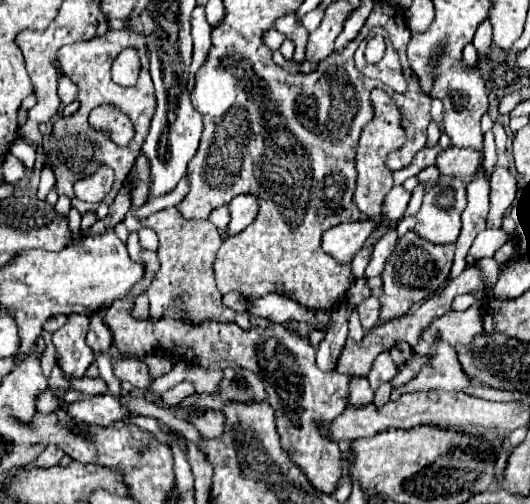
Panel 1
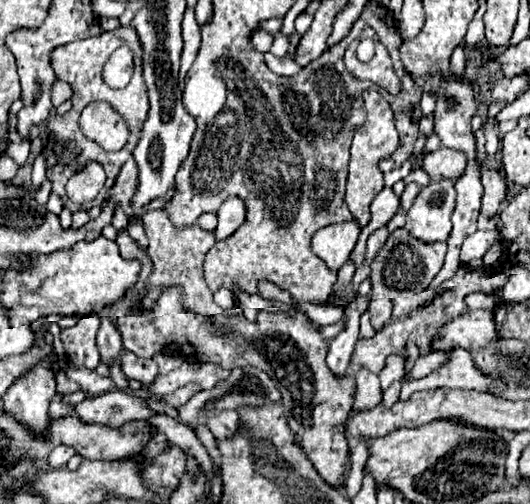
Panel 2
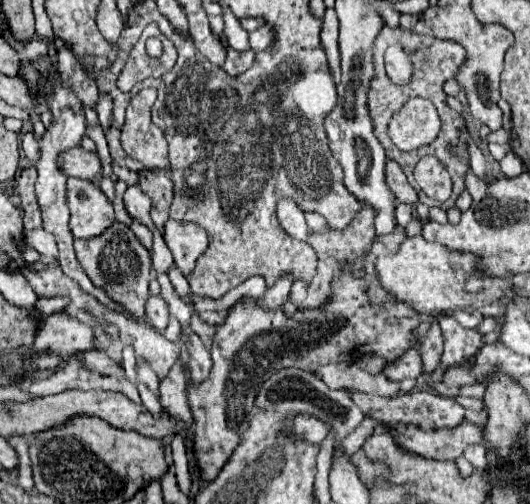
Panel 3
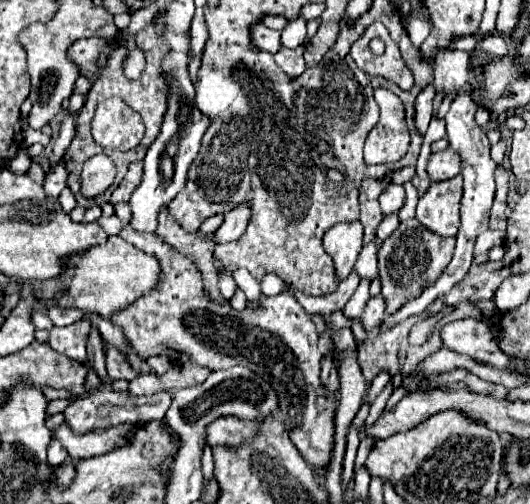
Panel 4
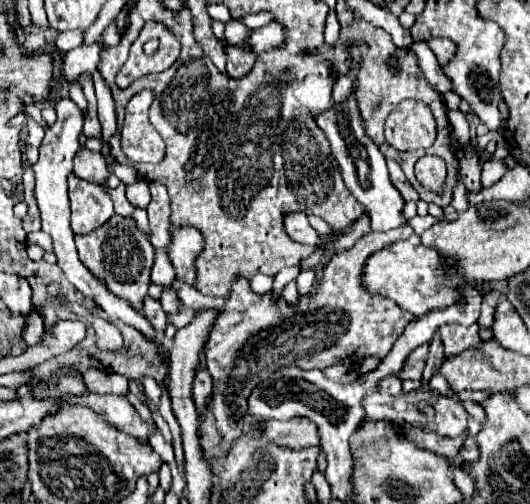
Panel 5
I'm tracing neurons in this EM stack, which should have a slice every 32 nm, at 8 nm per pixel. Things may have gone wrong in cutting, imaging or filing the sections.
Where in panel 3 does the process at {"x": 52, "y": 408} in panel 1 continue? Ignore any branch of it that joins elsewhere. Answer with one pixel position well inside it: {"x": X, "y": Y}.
{"x": 478, "y": 418}

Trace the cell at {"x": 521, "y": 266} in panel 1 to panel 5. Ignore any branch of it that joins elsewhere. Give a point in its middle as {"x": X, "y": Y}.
{"x": 14, "y": 291}

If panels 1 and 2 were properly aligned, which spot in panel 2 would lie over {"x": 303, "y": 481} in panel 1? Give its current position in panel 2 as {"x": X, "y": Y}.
{"x": 313, "y": 479}

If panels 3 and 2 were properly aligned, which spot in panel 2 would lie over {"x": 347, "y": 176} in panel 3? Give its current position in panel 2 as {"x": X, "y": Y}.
{"x": 172, "y": 178}

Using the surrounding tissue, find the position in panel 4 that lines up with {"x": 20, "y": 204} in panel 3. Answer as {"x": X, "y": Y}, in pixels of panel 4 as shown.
{"x": 509, "y": 204}

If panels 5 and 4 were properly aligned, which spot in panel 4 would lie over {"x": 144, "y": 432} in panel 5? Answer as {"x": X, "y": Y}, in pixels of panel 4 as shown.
{"x": 385, "y": 432}

